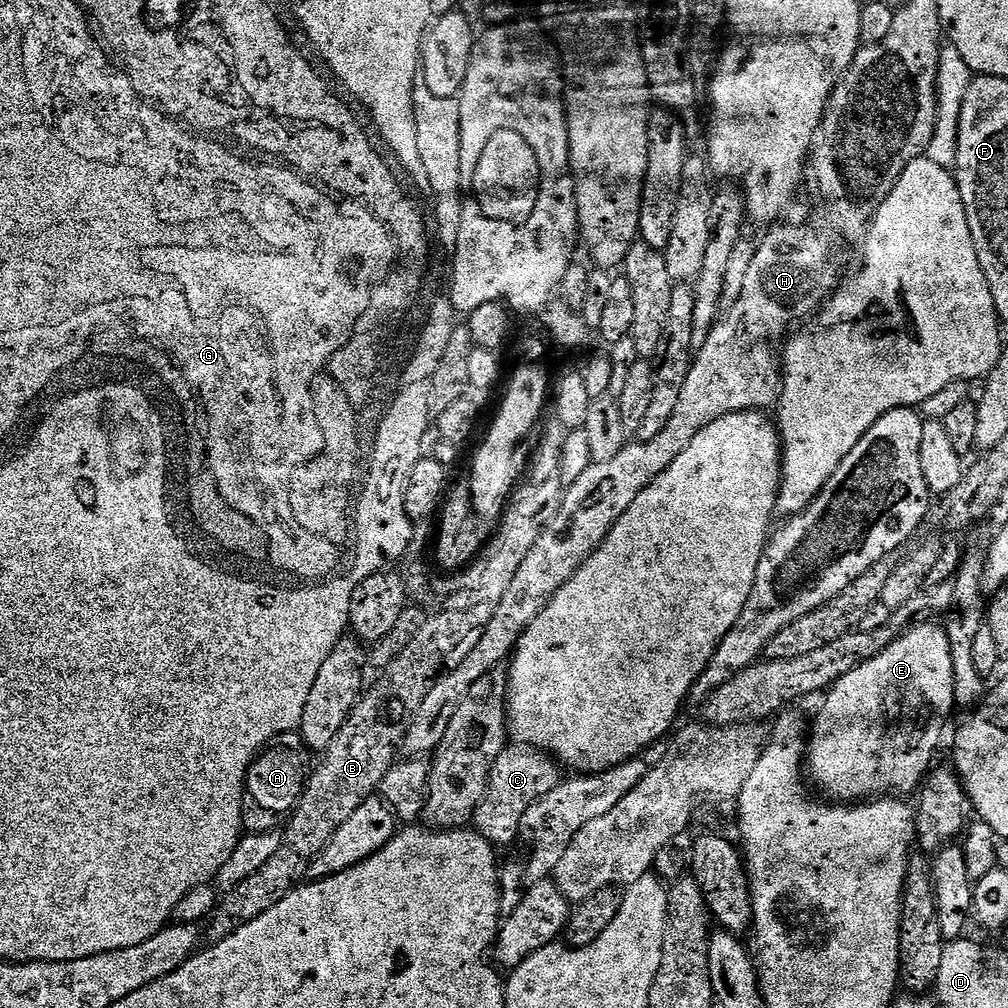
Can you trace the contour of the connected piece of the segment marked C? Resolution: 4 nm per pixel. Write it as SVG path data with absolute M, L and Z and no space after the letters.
M508 748L495 760L487 782L487 794L473 816L473 827L488 842L502 848L519 839L522 817L534 802L550 792L562 779L559 763L547 753L529 748Z

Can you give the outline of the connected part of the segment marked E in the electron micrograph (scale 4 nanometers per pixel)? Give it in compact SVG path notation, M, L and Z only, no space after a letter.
M939 623L919 624L911 628L909 632L902 633L898 639L882 654L878 654L869 661L862 662L856 669L852 670L845 677L842 677L836 684L828 688L824 705L816 716L816 725L811 725L810 739L806 744L806 776L813 785L817 784L825 792L827 799L832 802L868 802L873 798L888 798L893 794L904 794L900 792L915 793L924 783L925 776L933 767L932 759L936 756L936 747L944 736L944 723L948 715L954 712L954 661L950 658L950 642L946 638L943 627Z

